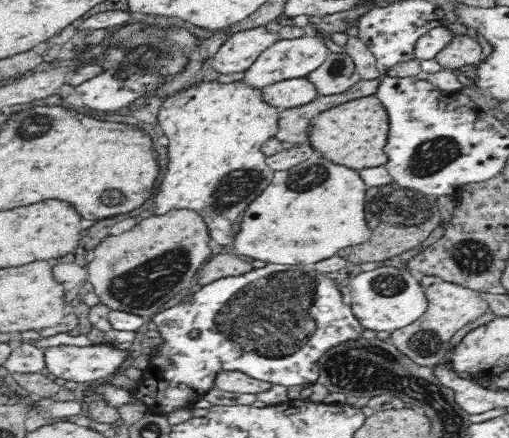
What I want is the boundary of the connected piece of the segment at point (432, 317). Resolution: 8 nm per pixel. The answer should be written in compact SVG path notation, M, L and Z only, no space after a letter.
M453 283L432 284L424 291L428 300L426 313L414 323L393 331L390 338L392 345L397 347L398 351L406 355L408 359L422 367L433 368L435 365L440 364L442 357L446 355L452 335L458 329L462 329L464 325L468 325L478 317L486 315L489 312L489 307L476 290L454 285Z

